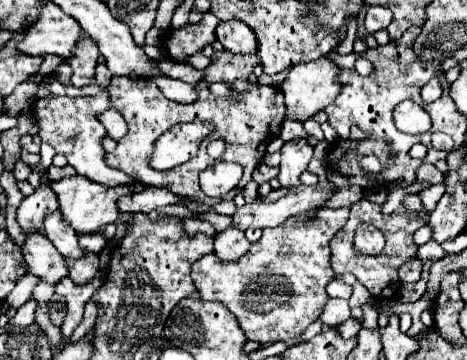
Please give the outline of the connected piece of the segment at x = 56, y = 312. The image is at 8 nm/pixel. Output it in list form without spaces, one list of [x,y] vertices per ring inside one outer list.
[[[50,301],[50,303],[48,303],[48,309],[52,323],[54,323],[56,327],[60,327],[67,313],[66,307],[60,303],[60,301]]]

